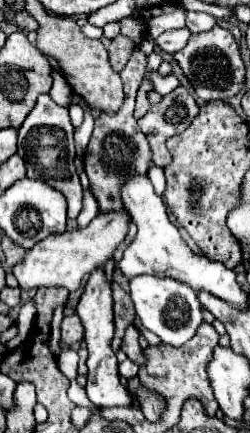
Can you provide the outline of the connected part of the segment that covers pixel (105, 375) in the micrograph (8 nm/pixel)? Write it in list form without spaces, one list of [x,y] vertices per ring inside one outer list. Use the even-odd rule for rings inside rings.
[[[94,270],[90,274],[84,294],[76,306],[76,314],[80,316],[84,324],[84,340],[88,344],[88,380],[86,380],[86,394],[92,404],[98,408],[114,408],[114,406],[130,406],[132,396],[128,394],[128,388],[120,384],[118,374],[118,360],[112,350],[112,338],[114,338],[114,316],[112,316],[112,290],[104,276],[104,270]]]

